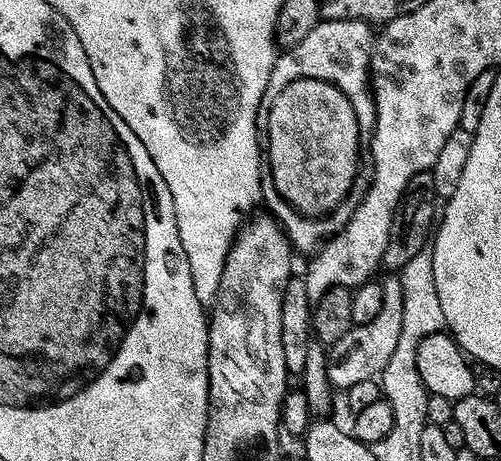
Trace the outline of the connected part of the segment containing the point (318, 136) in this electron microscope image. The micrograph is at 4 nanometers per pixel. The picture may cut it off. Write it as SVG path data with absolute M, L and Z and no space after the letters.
M298 78L283 88L283 90L272 100L268 106L268 140L266 136L266 160L270 162L270 172L272 174L272 184L280 191L280 200L283 203L292 205L297 212L308 216L320 216L323 212L328 212L331 208L336 208L344 200L344 195L352 188L352 183L356 180L356 170L358 168L358 150L360 148L360 128L356 110L352 104L353 99L341 91L339 87L320 79Z

